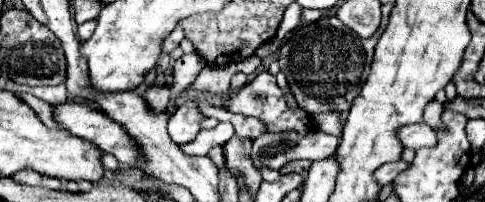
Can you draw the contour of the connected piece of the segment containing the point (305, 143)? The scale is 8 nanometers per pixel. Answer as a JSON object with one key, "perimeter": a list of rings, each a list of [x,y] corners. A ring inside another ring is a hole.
{"perimeter":[[[267,132],[253,142],[253,162],[279,170],[283,164],[299,158],[325,160],[335,154],[339,140],[339,136],[327,132],[311,132],[311,136],[271,136],[271,132]]]}

